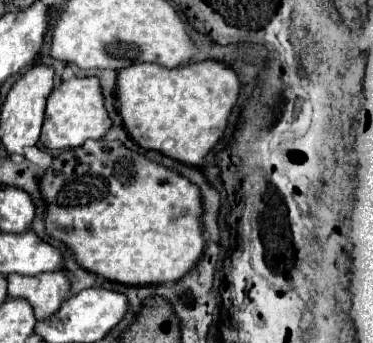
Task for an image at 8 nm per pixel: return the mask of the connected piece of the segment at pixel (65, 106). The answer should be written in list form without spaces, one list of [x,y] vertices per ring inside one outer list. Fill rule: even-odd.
[[[71,78],[61,82],[47,98],[47,110],[39,144],[49,150],[79,148],[87,140],[101,140],[113,128],[113,120],[105,110],[105,96],[99,78]]]

